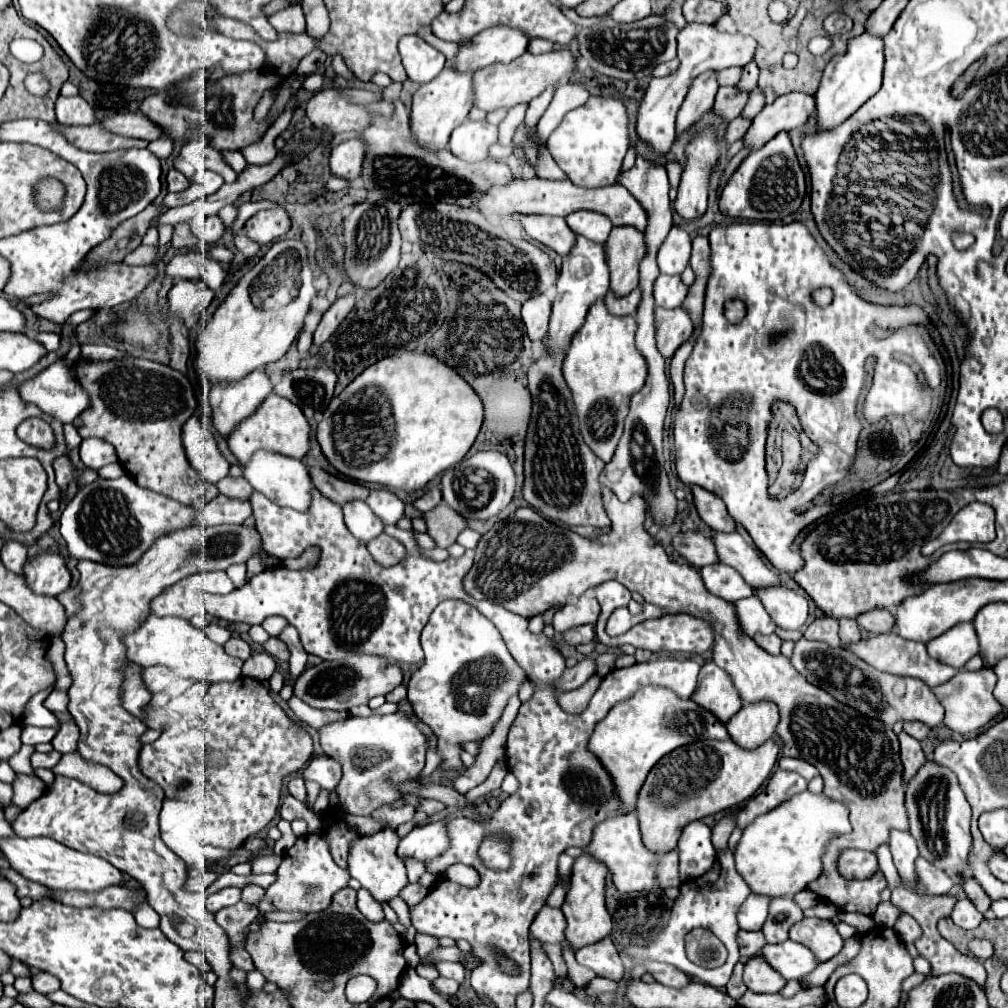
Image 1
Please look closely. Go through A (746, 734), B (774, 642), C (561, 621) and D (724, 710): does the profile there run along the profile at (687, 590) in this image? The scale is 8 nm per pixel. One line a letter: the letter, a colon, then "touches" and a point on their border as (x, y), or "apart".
A: touches (774, 704)
B: touches (764, 649)
C: touches (573, 599)
D: touches (729, 677)

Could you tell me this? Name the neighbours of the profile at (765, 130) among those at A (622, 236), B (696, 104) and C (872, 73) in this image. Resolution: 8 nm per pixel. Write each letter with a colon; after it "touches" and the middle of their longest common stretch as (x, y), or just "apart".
A: apart
B: apart
C: touches (814, 105)

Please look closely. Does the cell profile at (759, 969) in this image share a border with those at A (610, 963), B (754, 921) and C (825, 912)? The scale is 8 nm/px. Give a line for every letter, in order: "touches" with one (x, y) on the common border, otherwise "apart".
A: apart
B: apart
C: apart

